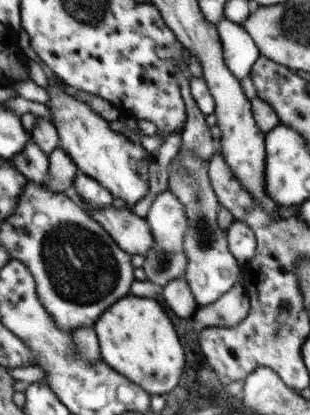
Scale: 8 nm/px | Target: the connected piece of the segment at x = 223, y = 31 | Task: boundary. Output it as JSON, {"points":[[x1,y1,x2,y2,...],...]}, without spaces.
{"points":[[225,16,218,22,217,31,225,64,239,81,246,78,260,55,256,43,244,27,230,22]]}

